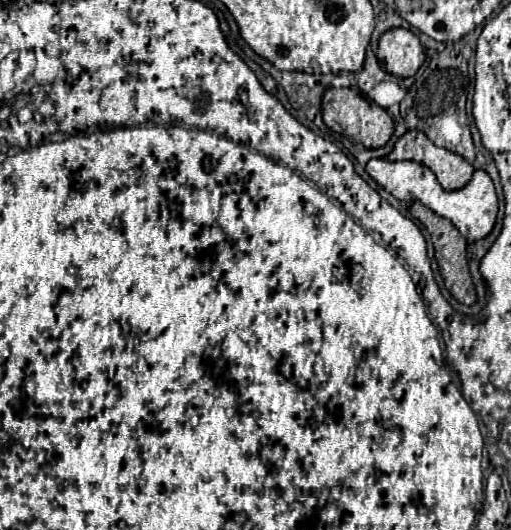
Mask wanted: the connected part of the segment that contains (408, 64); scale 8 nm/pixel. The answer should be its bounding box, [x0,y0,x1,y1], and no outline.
[377,29,425,77]

